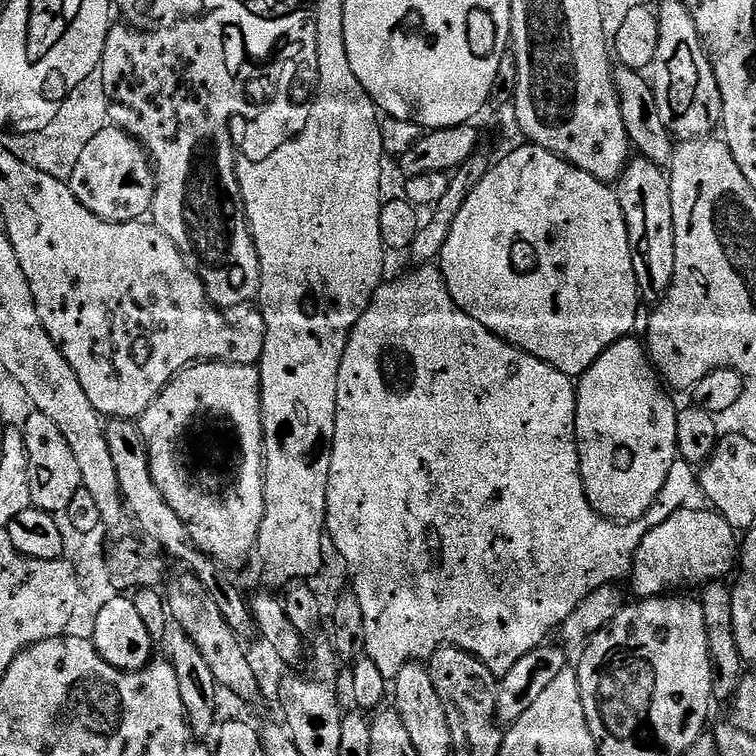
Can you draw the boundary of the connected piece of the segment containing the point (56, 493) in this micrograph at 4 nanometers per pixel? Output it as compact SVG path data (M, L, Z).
M35 410L29 411L28 421L22 424L26 454L28 455L28 473L30 474L30 494L35 507L51 514L67 513L70 498L78 494L82 487L78 474L78 461L70 451L66 438L62 438L62 430L46 418L46 414Z

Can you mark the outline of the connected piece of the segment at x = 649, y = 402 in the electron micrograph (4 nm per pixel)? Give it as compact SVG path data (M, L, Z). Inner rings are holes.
M636 338L611 344L579 377L575 390L576 443L580 445L580 473L590 506L608 520L641 520L666 486L666 474L678 459L678 404L668 397L669 389L662 383L647 347Z

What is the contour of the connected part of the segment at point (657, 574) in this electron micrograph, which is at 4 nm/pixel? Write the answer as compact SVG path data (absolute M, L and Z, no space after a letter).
M687 508L671 515L642 540L633 560L630 581L639 599L652 599L688 586L701 587L721 581L735 569L739 559L740 542L737 531L724 516L710 508Z

